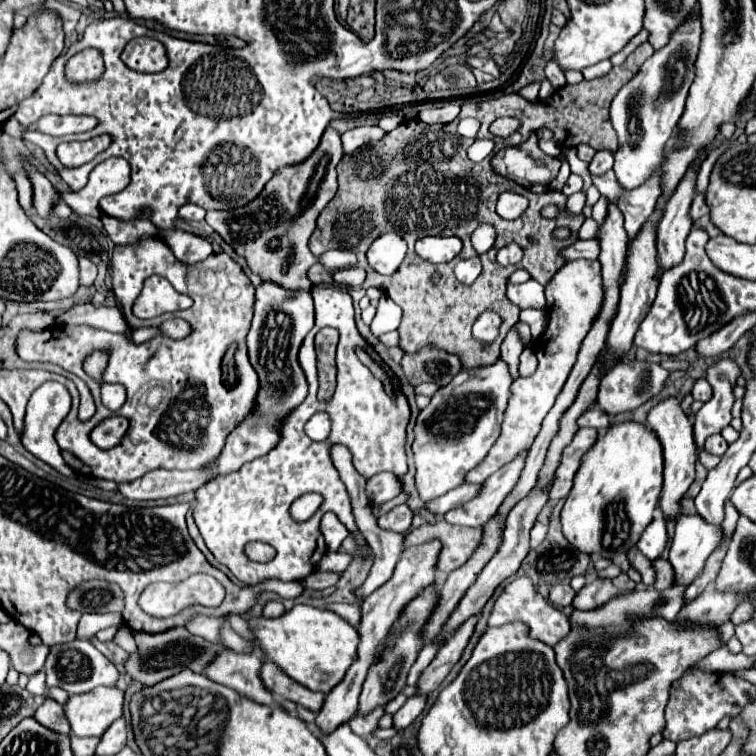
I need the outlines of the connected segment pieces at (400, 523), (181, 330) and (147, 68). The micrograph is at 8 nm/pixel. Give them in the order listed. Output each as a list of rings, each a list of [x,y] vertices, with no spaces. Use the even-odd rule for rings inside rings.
[[[399,504],[379,518],[379,526],[401,534],[405,534],[411,528],[411,522],[413,522],[413,510],[407,504]]]
[[[173,318],[173,320],[167,320],[167,324],[161,326],[165,334],[169,334],[171,338],[183,338],[189,334],[189,324],[185,320],[179,320],[179,318]]]
[[[147,36],[141,38],[133,38],[123,54],[121,54],[123,62],[137,70],[137,72],[159,72],[167,66],[167,56],[165,56],[165,48]]]

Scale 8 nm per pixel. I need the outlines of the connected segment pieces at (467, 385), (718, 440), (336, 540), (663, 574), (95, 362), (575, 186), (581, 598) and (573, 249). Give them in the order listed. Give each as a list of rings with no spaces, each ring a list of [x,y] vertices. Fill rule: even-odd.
[[[503,360],[491,364],[491,366],[479,366],[475,370],[461,370],[453,382],[443,386],[435,392],[429,406],[421,410],[415,426],[415,442],[413,442],[413,460],[415,460],[415,482],[417,490],[421,494],[423,502],[431,502],[449,490],[463,486],[467,472],[471,472],[475,466],[483,462],[491,446],[499,438],[499,426],[503,422],[503,410],[507,408],[507,398],[511,396],[511,374],[507,370],[507,364]]]
[[[713,434],[713,436],[707,438],[707,442],[705,442],[705,450],[711,452],[711,454],[715,454],[715,456],[723,456],[725,450],[727,450],[727,442],[723,440],[721,434]]]
[[[326,512],[321,519],[321,534],[325,536],[329,550],[337,552],[349,531],[333,512]]]
[[[657,558],[657,560],[655,560],[655,570],[657,570],[655,588],[657,588],[659,592],[675,586],[675,570],[673,570],[673,566],[669,564],[669,560]]]
[[[95,352],[95,354],[91,354],[91,356],[87,358],[87,362],[85,362],[85,372],[87,372],[89,376],[93,376],[93,378],[101,378],[105,366],[107,366],[107,354],[105,354],[105,352]]]
[[[571,174],[569,176],[569,180],[567,180],[567,184],[563,186],[563,194],[567,194],[567,196],[571,196],[571,194],[575,194],[575,192],[579,192],[583,188],[583,178],[581,176],[577,176],[577,174]]]
[[[597,578],[591,584],[585,584],[577,596],[575,596],[575,604],[573,608],[577,610],[595,610],[599,606],[603,606],[607,600],[615,598],[619,592],[615,590],[615,586],[611,584],[609,578]]]
[[[591,238],[591,240],[577,240],[563,252],[563,258],[567,258],[567,260],[577,260],[577,258],[597,260],[599,252],[601,252],[599,240],[595,240],[595,238]]]

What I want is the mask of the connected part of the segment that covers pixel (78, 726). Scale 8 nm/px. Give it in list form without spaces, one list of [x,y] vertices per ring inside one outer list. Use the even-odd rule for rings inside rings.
[[[99,686],[87,694],[69,696],[63,710],[71,724],[73,736],[99,738],[111,726],[111,722],[121,716],[123,692],[119,688]]]

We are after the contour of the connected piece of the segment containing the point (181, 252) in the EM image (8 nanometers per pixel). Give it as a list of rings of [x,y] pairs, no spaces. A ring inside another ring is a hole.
[[[161,230],[161,236],[167,242],[167,246],[173,250],[177,260],[185,264],[195,264],[213,254],[211,244],[195,234],[183,230]]]

